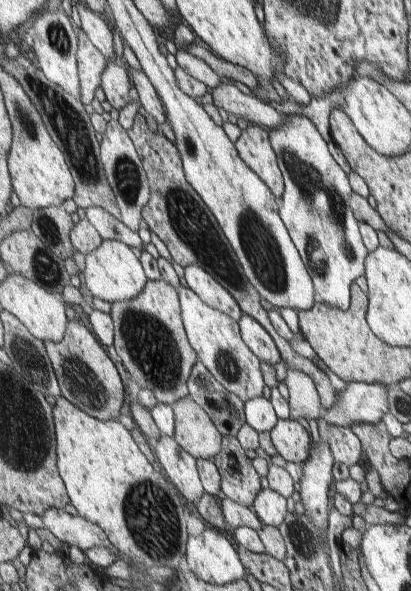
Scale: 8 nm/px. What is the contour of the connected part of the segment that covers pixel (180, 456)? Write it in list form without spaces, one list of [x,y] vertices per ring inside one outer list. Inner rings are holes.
[[[164,434],[159,440],[151,443],[163,471],[170,477],[170,481],[178,486],[179,492],[186,497],[188,502],[198,503],[207,491],[201,480],[197,458],[190,455],[176,441],[176,438]]]

